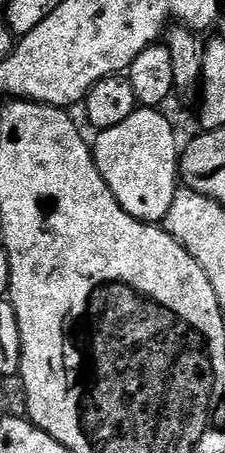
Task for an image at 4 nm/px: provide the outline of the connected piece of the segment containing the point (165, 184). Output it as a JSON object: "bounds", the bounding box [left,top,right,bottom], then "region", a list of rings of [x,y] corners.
{"bounds":[92,107,179,222],"region":[[[139,107],[123,123],[100,130],[92,142],[93,158],[119,207],[137,221],[164,222],[179,188],[179,145],[173,125],[157,107]]]}

